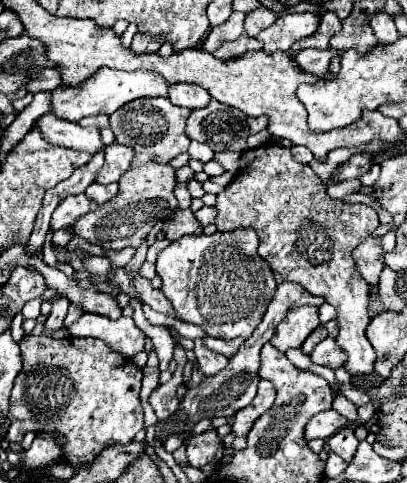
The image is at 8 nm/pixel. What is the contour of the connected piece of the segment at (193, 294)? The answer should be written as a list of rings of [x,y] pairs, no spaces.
[[[239,228],[211,236],[183,236],[161,250],[157,276],[161,276],[161,290],[171,300],[177,316],[201,326],[211,338],[249,338],[267,312],[277,288],[273,270],[257,254],[257,246],[255,230]]]

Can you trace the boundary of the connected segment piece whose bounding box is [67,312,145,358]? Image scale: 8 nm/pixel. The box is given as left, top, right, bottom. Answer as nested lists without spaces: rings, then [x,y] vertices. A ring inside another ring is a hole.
[[[85,312],[67,330],[71,336],[99,338],[111,350],[123,354],[125,358],[133,358],[145,346],[145,334],[133,324],[133,318],[127,316],[121,316],[119,320],[111,320],[99,314]]]

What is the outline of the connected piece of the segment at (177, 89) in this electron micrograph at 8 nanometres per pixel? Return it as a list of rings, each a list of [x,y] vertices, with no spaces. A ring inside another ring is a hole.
[[[171,84],[169,86],[169,100],[175,106],[195,110],[195,108],[207,106],[211,96],[207,94],[207,90],[203,90],[201,86],[195,86],[195,84]]]

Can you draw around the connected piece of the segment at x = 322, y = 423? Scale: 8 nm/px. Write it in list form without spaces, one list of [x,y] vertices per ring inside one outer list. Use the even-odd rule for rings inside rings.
[[[335,410],[319,412],[315,418],[311,418],[311,422],[307,422],[305,438],[307,440],[313,440],[313,438],[327,440],[327,438],[331,438],[331,434],[341,430],[345,424],[347,424],[347,420]]]

